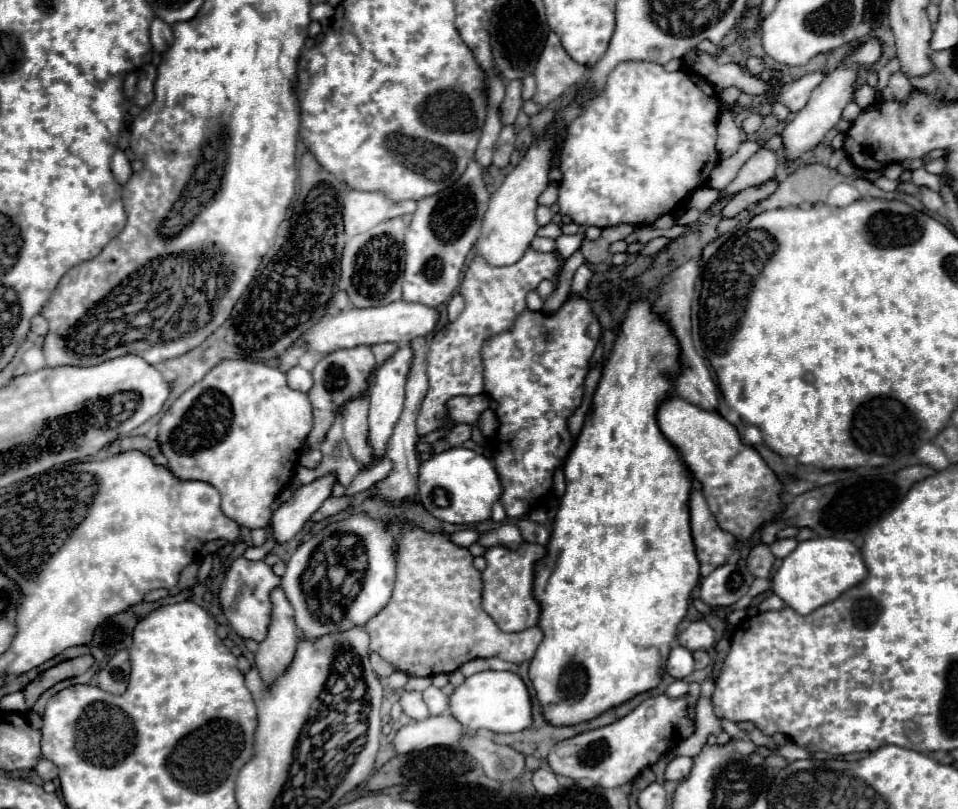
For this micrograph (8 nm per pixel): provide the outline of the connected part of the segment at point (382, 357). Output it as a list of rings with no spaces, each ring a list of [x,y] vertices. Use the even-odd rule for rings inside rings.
[[[389,343],[389,345],[373,345],[371,347],[371,351],[373,351],[373,355],[375,355],[375,369],[371,371],[371,377],[369,377],[369,387],[373,385],[373,377],[375,377],[375,371],[395,353],[399,349],[399,345],[397,343]]]

